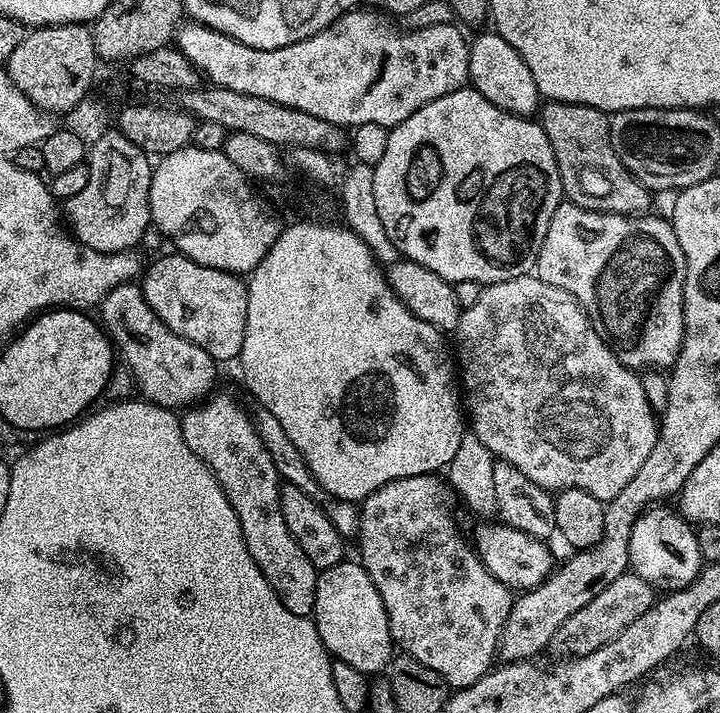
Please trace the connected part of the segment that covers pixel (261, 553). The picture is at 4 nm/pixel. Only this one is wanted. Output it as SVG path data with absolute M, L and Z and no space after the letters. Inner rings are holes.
M209 395L203 402L189 407L180 416L182 438L186 438L186 446L190 446L190 450L194 450L194 454L198 454L198 458L202 458L205 466L212 471L214 478L222 486L230 506L234 506L234 514L238 514L238 522L246 538L250 558L254 558L258 570L262 570L266 582L270 582L274 594L278 594L282 606L286 606L286 610L290 610L290 614L295 616L311 617L316 597L318 570L310 562L310 558L302 554L302 546L294 542L294 534L286 530L286 521L282 518L280 505L282 481L276 469L276 463L270 458L262 438L258 436L258 430L250 412L247 412L234 397L216 395Z

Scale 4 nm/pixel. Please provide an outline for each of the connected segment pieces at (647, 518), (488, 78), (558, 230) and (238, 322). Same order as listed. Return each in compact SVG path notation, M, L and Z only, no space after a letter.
M653 506L644 512L634 522L630 530L630 558L631 571L651 584L653 589L663 590L665 593L677 592L679 588L688 588L690 582L698 578L702 567L696 528L680 515L679 511L672 512L668 506Z
M495 30L484 32L481 36L472 36L468 53L470 54L470 70L468 78L471 87L475 88L486 102L494 102L498 110L506 110L515 116L527 116L529 118L537 115L542 103L542 97L538 86L534 82L534 74L530 74L530 66L522 62L522 54L506 42L500 33Z
M562 202L554 210L554 218L550 218L550 230L546 230L546 238L542 238L542 246L538 250L538 258L534 274L542 282L550 282L550 286L558 286L558 290L566 290L577 302L584 307L584 313L588 321L594 326L594 330L607 344L612 347L612 352L623 362L626 367L633 370L668 370L676 363L676 355L680 353L680 347L684 341L684 275L686 274L686 262L680 255L678 238L674 234L671 223L660 216L653 214L633 214L623 216L613 212L595 212L586 210L582 206L571 202Z
M179 254L160 256L152 265L145 267L139 281L144 300L182 338L194 342L194 346L202 346L206 354L210 354L217 362L235 361L242 350L242 342L246 338L246 310L248 309L248 285L237 273L214 270L210 266L202 266L190 258Z

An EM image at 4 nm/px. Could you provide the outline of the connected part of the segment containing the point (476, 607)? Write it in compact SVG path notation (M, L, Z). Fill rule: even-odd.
M436 474L386 482L386 486L374 490L374 494L359 505L358 560L364 565L366 574L370 574L370 582L374 582L374 590L378 590L382 598L395 647L434 670L449 689L455 690L478 682L478 678L492 671L497 663L500 635L512 609L514 592L486 570L475 547L464 541L448 509L452 500L451 487Z

